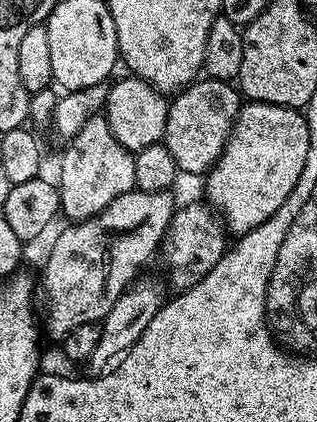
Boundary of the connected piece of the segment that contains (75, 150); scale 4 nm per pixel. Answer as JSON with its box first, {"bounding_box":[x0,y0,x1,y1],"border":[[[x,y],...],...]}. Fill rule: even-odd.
{"bounding_box":[59,116,135,223],"border":[[[96,116],[85,120],[85,128],[77,132],[66,143],[63,159],[59,162],[59,208],[62,217],[72,223],[79,223],[109,208],[117,196],[135,189],[135,156],[117,144],[117,138],[109,128],[106,117]]]}

